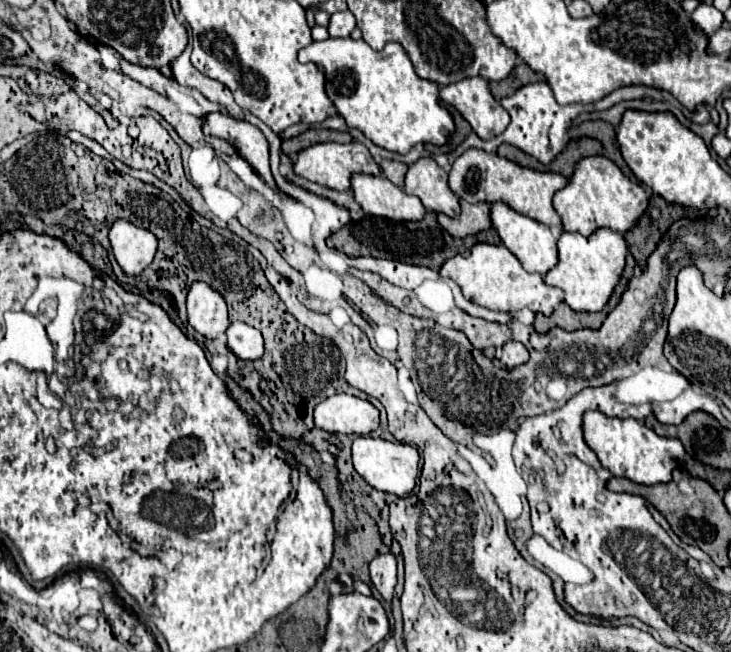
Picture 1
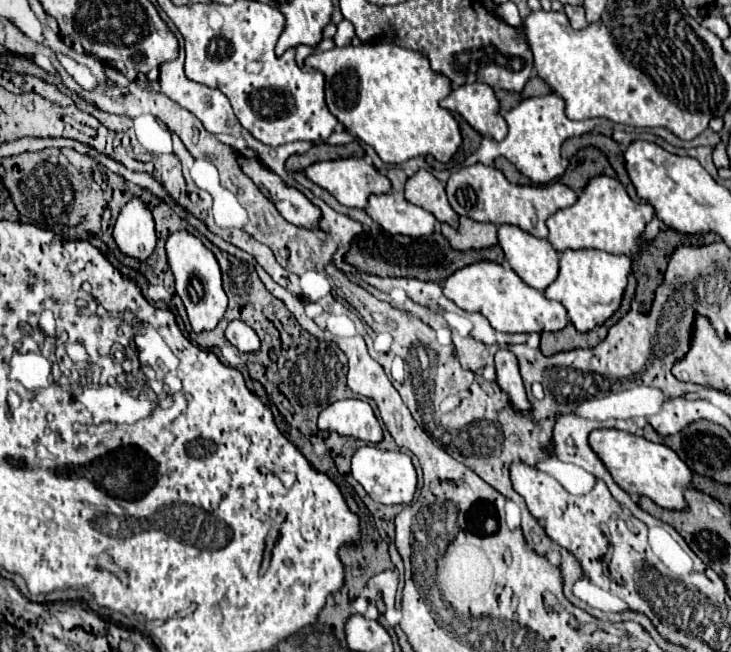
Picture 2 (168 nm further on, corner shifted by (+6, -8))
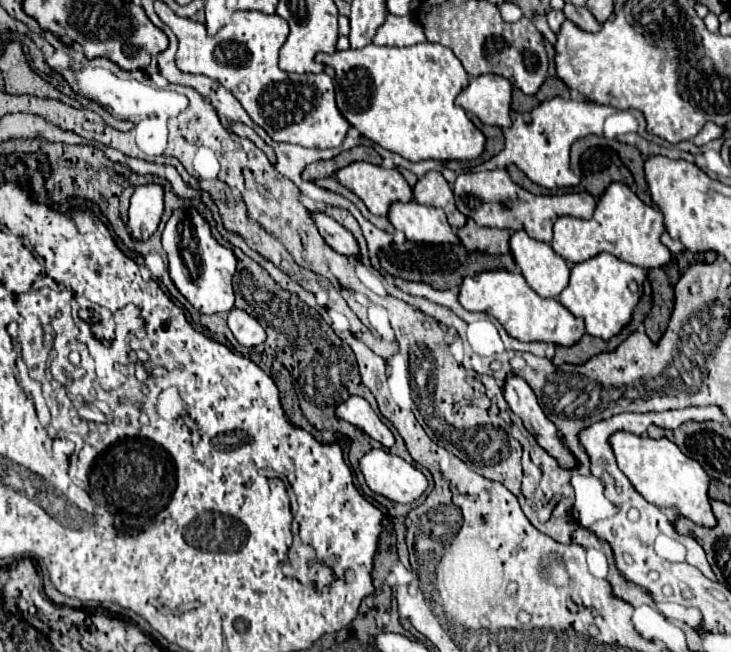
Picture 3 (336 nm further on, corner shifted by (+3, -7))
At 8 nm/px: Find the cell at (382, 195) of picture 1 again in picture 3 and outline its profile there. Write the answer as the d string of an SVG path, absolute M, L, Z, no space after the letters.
M415 200L393 202L389 206L387 218L393 224L393 228L403 232L411 242L429 242L429 244L459 242L441 208L423 206L417 204Z

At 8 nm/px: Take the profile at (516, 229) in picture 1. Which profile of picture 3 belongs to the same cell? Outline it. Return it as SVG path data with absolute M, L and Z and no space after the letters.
M523 230L511 234L509 246L527 284L543 298L557 298L569 280L567 262L547 242L533 240Z

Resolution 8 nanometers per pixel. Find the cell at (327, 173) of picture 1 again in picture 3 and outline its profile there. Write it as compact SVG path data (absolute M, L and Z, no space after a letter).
M353 162L339 168L333 178L357 194L371 214L387 216L391 202L409 202L413 198L411 186L399 170L387 170L369 162Z

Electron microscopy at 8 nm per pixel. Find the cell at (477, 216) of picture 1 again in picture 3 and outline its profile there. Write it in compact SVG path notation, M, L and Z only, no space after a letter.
M467 220L463 228L457 230L457 236L461 244L475 252L487 252L487 254L507 254L509 252L509 230L499 230L499 228L485 228L477 226L473 220Z

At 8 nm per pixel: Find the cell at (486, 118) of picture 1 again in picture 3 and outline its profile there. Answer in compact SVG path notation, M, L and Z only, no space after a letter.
M487 74L473 78L469 86L457 96L455 104L467 114L477 116L483 124L499 128L511 126L511 82L503 76Z

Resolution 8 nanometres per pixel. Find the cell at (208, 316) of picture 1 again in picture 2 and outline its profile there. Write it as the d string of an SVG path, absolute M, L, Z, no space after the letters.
M176 231L166 237L166 257L168 265L172 269L172 275L176 279L176 293L186 305L190 325L196 333L200 331L210 331L218 325L222 315L226 313L228 307L228 297L222 289L222 271L220 265L210 249L204 247L204 243L194 237L188 231Z

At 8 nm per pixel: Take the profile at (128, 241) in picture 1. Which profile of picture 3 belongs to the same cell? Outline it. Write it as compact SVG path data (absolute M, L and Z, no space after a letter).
M157 184L137 186L131 196L127 222L131 238L137 242L149 240L161 222L161 214L163 214L163 188Z

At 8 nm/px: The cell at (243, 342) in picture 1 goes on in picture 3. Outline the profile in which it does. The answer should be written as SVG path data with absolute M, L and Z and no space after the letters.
M233 308L229 312L229 328L241 346L259 346L265 342L265 330L247 312Z

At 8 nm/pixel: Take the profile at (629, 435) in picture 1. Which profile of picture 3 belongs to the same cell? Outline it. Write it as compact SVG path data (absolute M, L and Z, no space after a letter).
M615 432L609 436L609 444L617 458L619 470L629 478L633 488L651 504L659 508L671 508L685 518L693 520L701 526L715 526L715 516L709 506L709 476L703 472L697 460L687 458L671 440L659 438L653 440L649 436L635 436L631 432Z

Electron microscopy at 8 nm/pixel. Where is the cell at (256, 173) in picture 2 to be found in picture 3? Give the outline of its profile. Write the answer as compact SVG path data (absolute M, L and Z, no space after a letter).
M311 212L313 216L313 222L319 230L319 234L325 238L325 242L339 254L345 254L345 256L353 256L357 258L359 254L359 248L357 248L357 242L353 238L353 234L349 230L345 230L339 222L335 222L329 214L325 212Z

